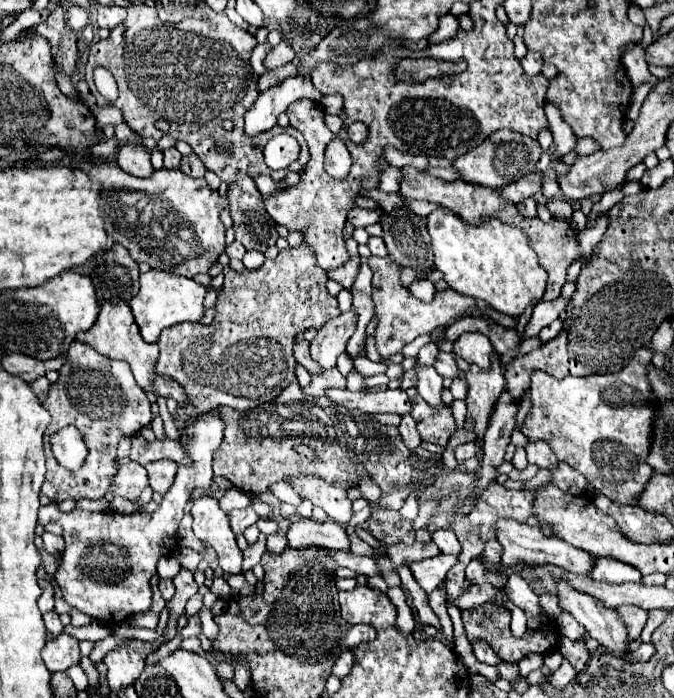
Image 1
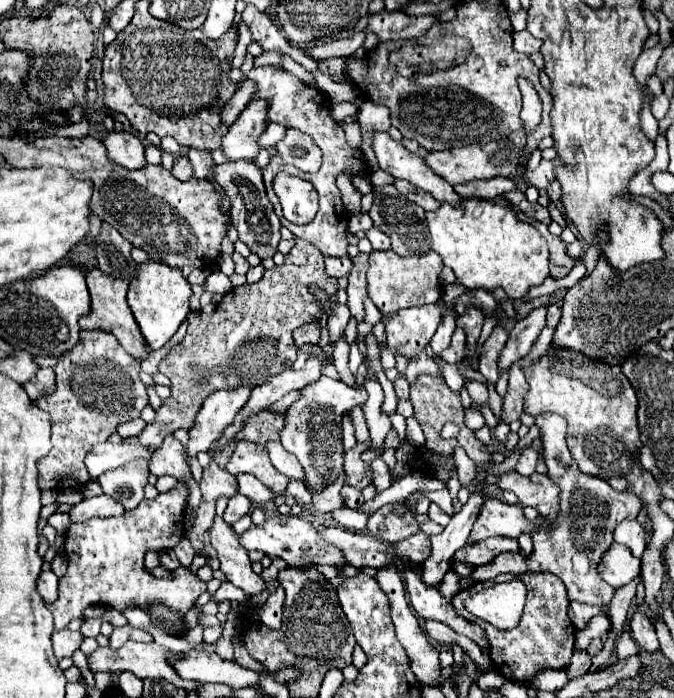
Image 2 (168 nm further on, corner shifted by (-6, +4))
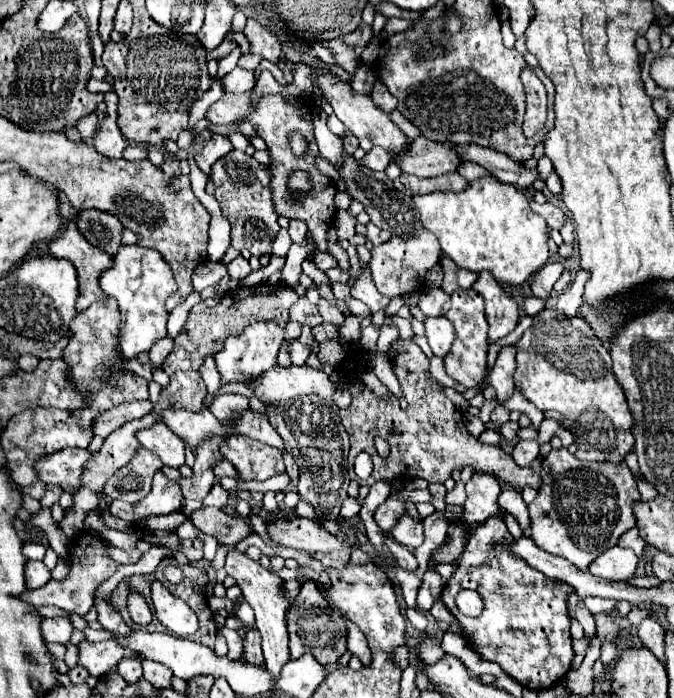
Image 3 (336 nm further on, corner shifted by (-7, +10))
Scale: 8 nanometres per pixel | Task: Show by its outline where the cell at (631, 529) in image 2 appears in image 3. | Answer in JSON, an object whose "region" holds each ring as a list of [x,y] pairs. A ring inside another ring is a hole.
{"region":[[[632,528],[632,530],[626,532],[624,536],[620,536],[620,544],[618,544],[618,546],[620,546],[620,548],[630,548],[630,550],[634,550],[636,556],[642,556],[642,552],[644,552],[644,548],[646,548],[646,542],[640,538],[638,528]]]}

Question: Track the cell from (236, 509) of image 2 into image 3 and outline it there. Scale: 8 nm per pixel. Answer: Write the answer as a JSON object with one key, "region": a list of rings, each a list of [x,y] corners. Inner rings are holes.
{"region":[[[216,484],[210,492],[208,492],[208,496],[202,500],[204,502],[204,506],[216,506],[216,508],[226,508],[226,502],[228,502],[228,492],[220,486],[220,484]]]}

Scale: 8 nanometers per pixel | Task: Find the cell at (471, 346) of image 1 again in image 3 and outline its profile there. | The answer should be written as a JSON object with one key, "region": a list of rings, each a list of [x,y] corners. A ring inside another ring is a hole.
{"region":[[[426,316],[424,320],[424,330],[426,330],[426,338],[428,344],[434,352],[434,356],[446,356],[452,340],[454,340],[454,328],[452,324],[448,324],[448,320],[444,316]]]}

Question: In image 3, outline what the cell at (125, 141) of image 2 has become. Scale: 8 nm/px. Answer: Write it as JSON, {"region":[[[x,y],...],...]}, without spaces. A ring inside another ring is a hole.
{"region":[[[109,91],[104,95],[104,102],[107,106],[107,113],[104,120],[98,124],[98,130],[94,136],[94,148],[96,152],[102,152],[102,156],[122,158],[126,140],[120,134],[117,124],[118,96],[114,91]]]}

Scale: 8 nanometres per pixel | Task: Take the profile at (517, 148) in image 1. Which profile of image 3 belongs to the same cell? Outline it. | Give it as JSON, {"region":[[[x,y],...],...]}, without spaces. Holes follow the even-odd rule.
{"region":[[[418,136],[408,144],[404,152],[392,156],[392,162],[396,162],[398,168],[406,174],[416,174],[418,178],[434,178],[446,172],[456,172],[456,166],[462,160],[448,146]]]}

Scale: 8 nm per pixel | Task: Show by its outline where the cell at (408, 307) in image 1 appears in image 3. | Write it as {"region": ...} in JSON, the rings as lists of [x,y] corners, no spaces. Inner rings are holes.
{"region":[[[422,228],[416,236],[404,240],[404,238],[390,238],[386,244],[374,246],[372,248],[372,260],[370,260],[370,270],[374,284],[378,292],[386,298],[402,296],[408,292],[420,292],[424,290],[424,276],[426,272],[438,264],[440,258],[440,244],[432,232]]]}

